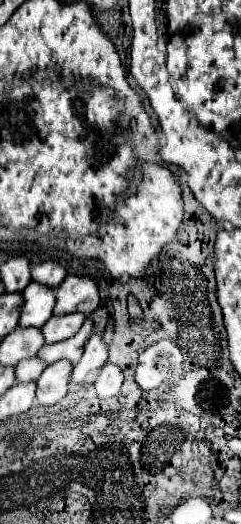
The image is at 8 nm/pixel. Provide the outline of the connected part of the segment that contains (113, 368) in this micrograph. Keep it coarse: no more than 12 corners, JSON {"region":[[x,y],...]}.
{"region":[[106,364],[96,380],[100,398],[120,392],[124,374],[118,364]]}

